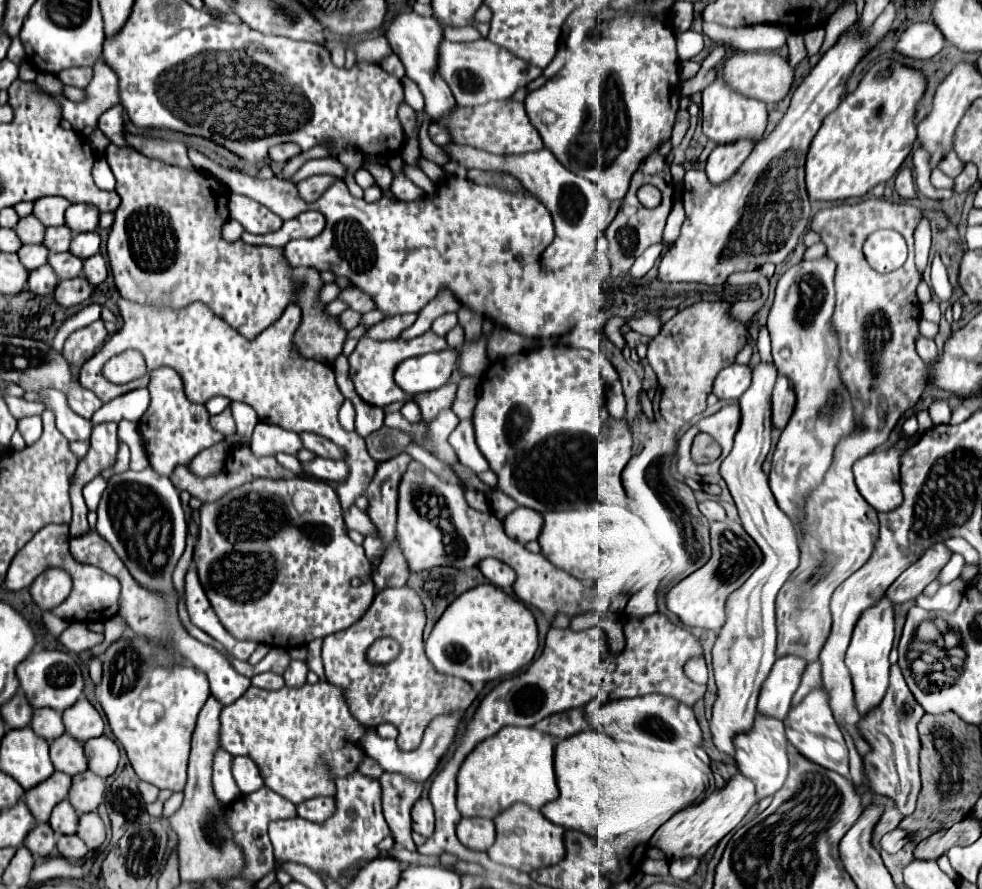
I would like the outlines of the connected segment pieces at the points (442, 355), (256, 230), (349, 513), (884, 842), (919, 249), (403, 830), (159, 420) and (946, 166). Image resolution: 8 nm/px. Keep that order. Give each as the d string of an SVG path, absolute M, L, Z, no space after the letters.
M456 348L414 356L398 364L394 380L404 392L410 394L430 392L450 382L456 370L456 360L458 360Z
M230 194L228 208L230 218L238 220L245 231L249 233L264 235L268 232L274 232L282 226L282 218L278 218L266 206L254 202L246 196Z
M352 504L346 512L344 512L344 522L348 528L358 530L362 536L368 536L374 532L374 526L370 526L370 518L368 514L364 514L362 510L356 508L356 504Z
M896 828L892 832L888 832L884 838L880 841L882 850L886 850L888 854L896 854L899 850L902 850L912 838L912 832L908 830L902 830L902 828Z
M922 218L922 222L918 224L918 228L914 232L914 240L916 268L923 275L928 264L932 243L931 228L926 218Z
M382 774L382 810L398 844L408 850L416 850L412 842L412 806L420 798L422 784L414 784L400 774Z
M156 368L150 372L150 406L146 414L140 418L140 434L144 438L144 446L148 452L148 460L152 468L162 474L170 476L178 464L188 464L198 452L210 448L224 440L224 436L210 426L210 414L204 406L188 402L182 386L182 378L172 368Z
M950 152L942 162L940 162L940 166L938 166L944 174L948 174L948 176L952 176L952 178L956 178L962 170L964 170L964 162L960 162L958 160L958 156L956 156L956 152Z

